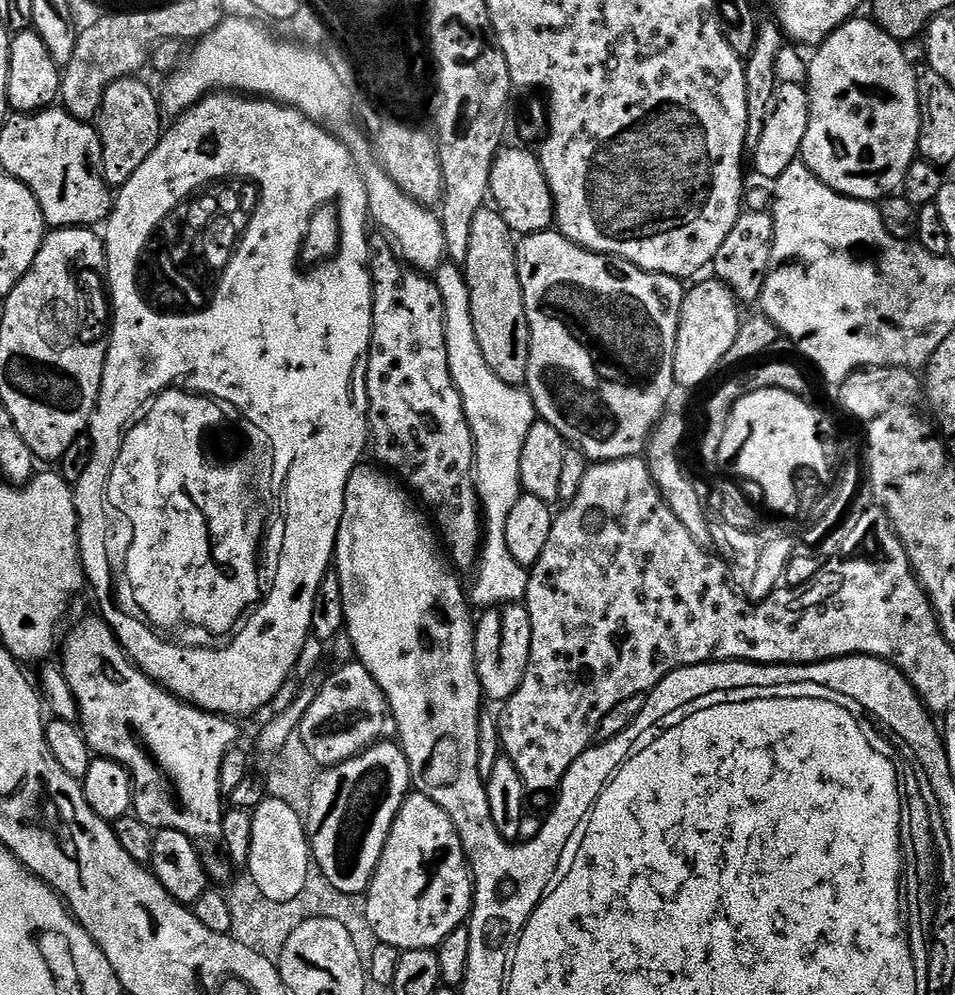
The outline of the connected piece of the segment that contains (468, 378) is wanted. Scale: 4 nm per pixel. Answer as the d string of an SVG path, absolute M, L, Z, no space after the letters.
M445 262L436 269L434 279L444 299L444 333L446 334L446 354L452 375L452 384L462 398L464 413L476 443L476 493L480 495L482 513L482 543L480 558L474 569L476 581L470 584L470 600L477 609L487 610L506 604L523 601L528 595L529 569L514 562L514 554L510 554L510 546L506 546L506 518L510 518L510 510L514 510L514 502L522 494L520 487L520 467L522 466L522 446L526 446L526 434L530 434L530 426L537 420L536 407L532 396L523 387L502 382L490 366L486 366L486 358L482 358L482 346L478 346L478 338L474 338L474 318L470 314L470 290L466 286L464 269L459 263Z

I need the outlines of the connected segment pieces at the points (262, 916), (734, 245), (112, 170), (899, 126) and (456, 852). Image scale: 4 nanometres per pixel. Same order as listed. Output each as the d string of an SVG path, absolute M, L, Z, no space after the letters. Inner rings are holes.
M312 868L302 892L295 895L293 902L282 904L268 900L251 876L248 874L242 876L240 879L237 877L231 883L230 889L232 888L232 890L228 892L230 917L232 917L229 935L235 941L241 942L242 946L247 946L255 953L262 954L268 961L277 963L290 934L302 922L324 915L324 912L312 912L312 908L308 908L308 888L316 888L316 892L320 892L320 896L328 896L328 892L333 892L334 888L329 885L328 880L319 872L319 869Z
M741 211L738 222L734 222L734 230L730 230L726 242L718 249L718 254L710 265L715 279L720 280L724 287L732 293L741 305L755 305L759 301L768 271L772 265L772 247L774 246L774 222L771 211Z
M128 76L108 85L106 94L100 103L98 113L98 131L102 146L102 162L100 167L109 189L119 190L124 183L150 158L150 154L158 146L162 135L162 113L157 93L152 92L148 84L143 84L140 78Z
M853 18L848 20L834 34L826 37L815 49L808 60L808 97L810 98L810 126L806 126L806 138L800 147L802 162L822 183L835 192L849 196L852 200L879 202L886 196L893 195L903 185L906 170L917 159L920 143L920 95L916 81L917 69L912 68L908 56L904 53L905 45L894 39L886 30L882 30L871 18ZM840 96L856 96L848 104L856 104L852 112L840 116L836 104L844 104ZM876 120L884 120L880 132L868 132L876 128ZM840 124L860 124L860 132L840 132Z
M413 791L402 802L394 818L382 858L366 893L366 914L377 941L401 950L439 949L441 942L471 917L472 889L472 874L466 867L462 842L454 830L454 822L450 822L442 806L420 792Z

